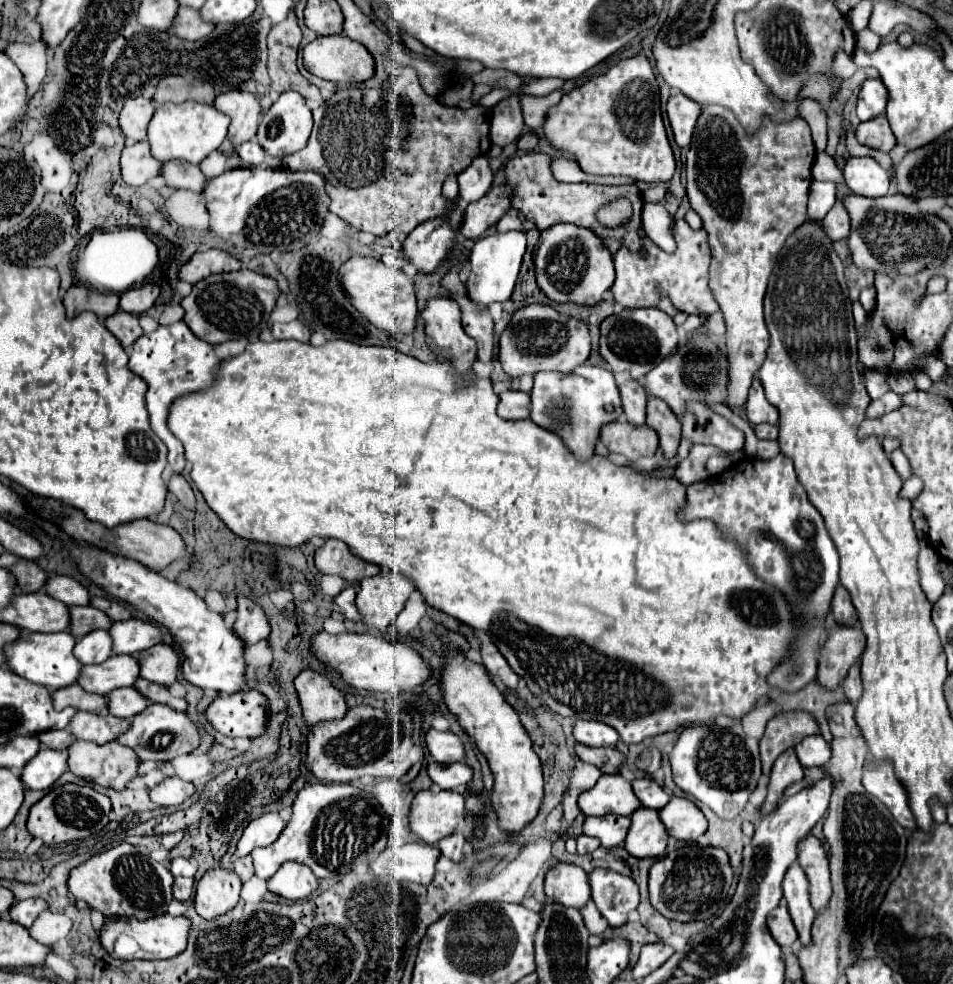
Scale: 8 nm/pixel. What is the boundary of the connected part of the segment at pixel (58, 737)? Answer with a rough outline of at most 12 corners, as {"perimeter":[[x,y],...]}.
{"perimeter":[[69,729],[45,731],[37,739],[45,747],[65,751],[73,743]]}

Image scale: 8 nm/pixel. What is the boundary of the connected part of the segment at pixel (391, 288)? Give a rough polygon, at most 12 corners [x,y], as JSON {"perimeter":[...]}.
{"perimeter":[[373,257],[339,269],[351,305],[375,327],[415,331],[413,281]]}

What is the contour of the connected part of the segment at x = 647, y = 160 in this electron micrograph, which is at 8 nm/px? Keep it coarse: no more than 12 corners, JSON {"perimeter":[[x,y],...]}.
{"perimeter":[[645,55],[565,93],[545,135],[581,169],[671,181]]}

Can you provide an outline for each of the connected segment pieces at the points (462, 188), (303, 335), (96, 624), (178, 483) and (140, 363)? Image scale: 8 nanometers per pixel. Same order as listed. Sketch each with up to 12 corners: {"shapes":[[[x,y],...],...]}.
{"shapes":[[[489,159],[459,173],[459,199],[473,203],[491,189]],[[299,319],[273,323],[275,339],[307,343],[309,329]],[[69,607],[69,633],[81,639],[111,621],[93,607]],[[183,475],[167,487],[185,509],[195,511],[193,489]],[[183,321],[133,343],[151,429],[183,471],[169,405],[207,389],[221,359]]]}

